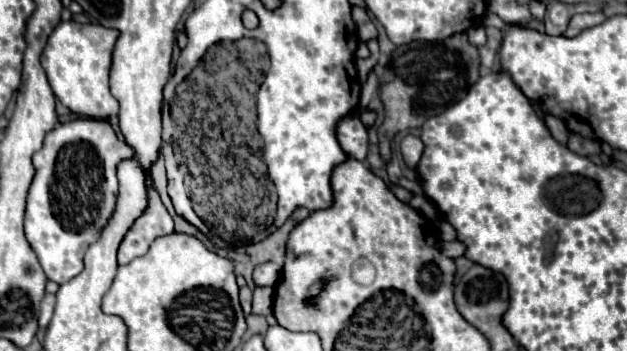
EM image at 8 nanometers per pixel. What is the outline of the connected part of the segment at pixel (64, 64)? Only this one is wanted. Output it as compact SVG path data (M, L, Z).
M61 21L49 35L45 51L41 55L41 65L47 73L55 97L73 113L95 119L109 119L117 115L119 103L109 93L111 55L117 37L117 29L107 29L93 23L83 25L75 21Z

